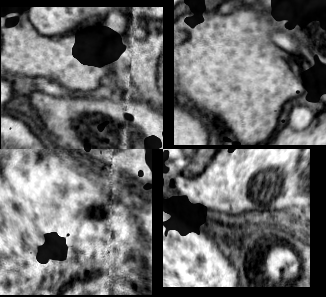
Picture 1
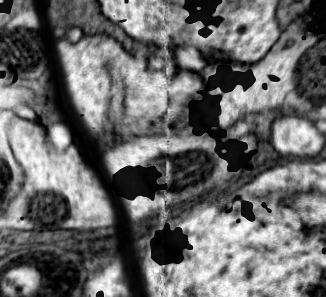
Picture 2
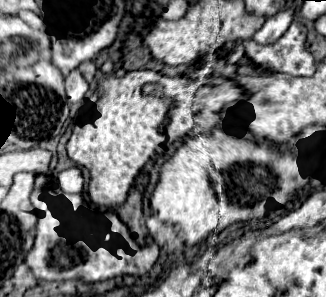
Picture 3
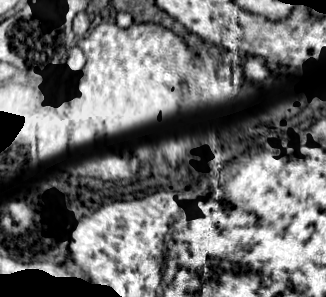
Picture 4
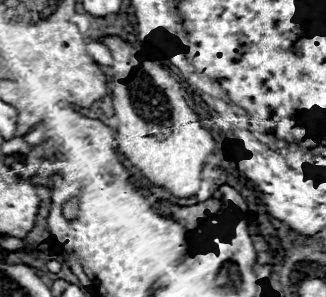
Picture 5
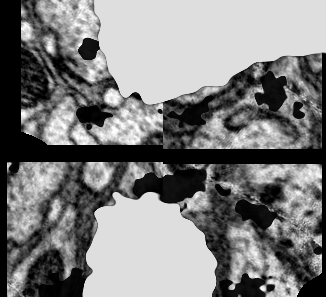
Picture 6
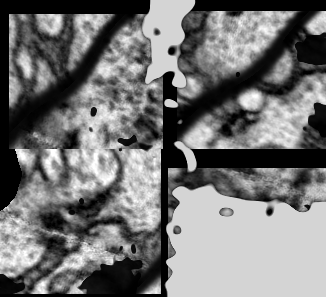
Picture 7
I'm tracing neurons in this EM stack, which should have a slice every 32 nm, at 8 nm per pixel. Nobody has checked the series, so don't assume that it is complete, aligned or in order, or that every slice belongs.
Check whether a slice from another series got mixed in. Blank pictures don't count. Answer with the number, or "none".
none

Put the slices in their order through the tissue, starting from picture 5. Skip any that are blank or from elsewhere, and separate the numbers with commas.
5, 3, 7, 6, 1, 2, 4

